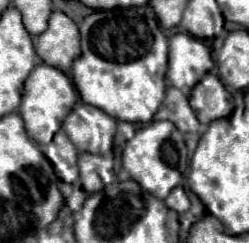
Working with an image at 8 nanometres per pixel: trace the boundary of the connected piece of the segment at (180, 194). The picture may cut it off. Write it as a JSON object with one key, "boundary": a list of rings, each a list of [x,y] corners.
{"boundary":[[[181,185],[175,187],[175,189],[169,193],[169,197],[165,199],[165,205],[167,205],[169,209],[177,211],[177,213],[185,213],[185,211],[189,209],[189,199],[187,199],[187,195],[185,195],[185,191],[183,191]]]}

